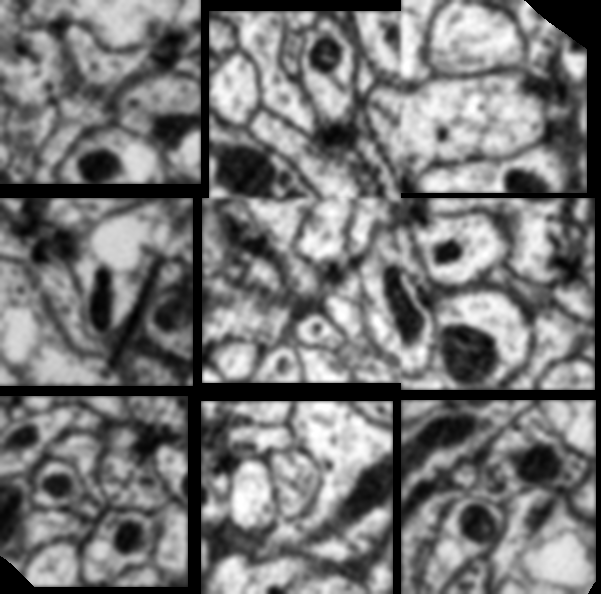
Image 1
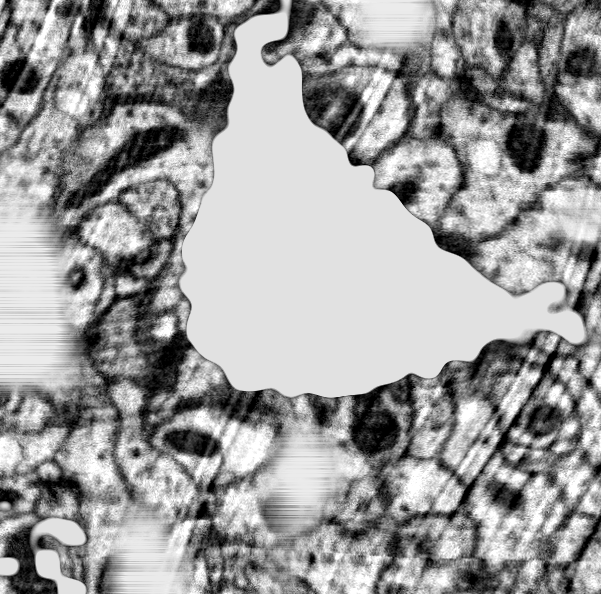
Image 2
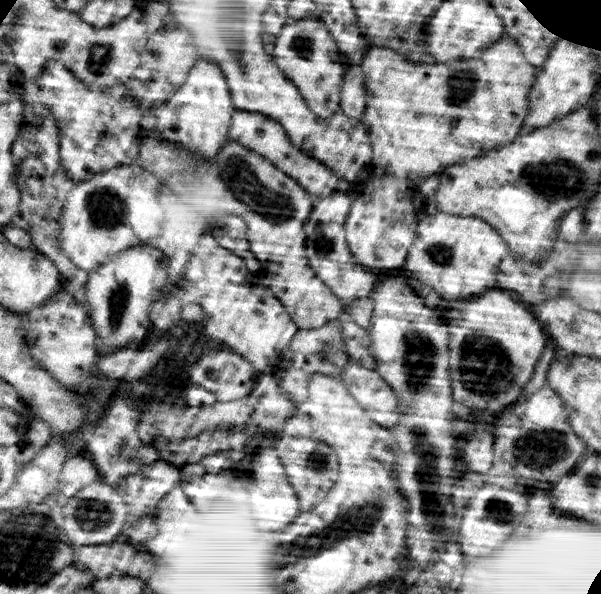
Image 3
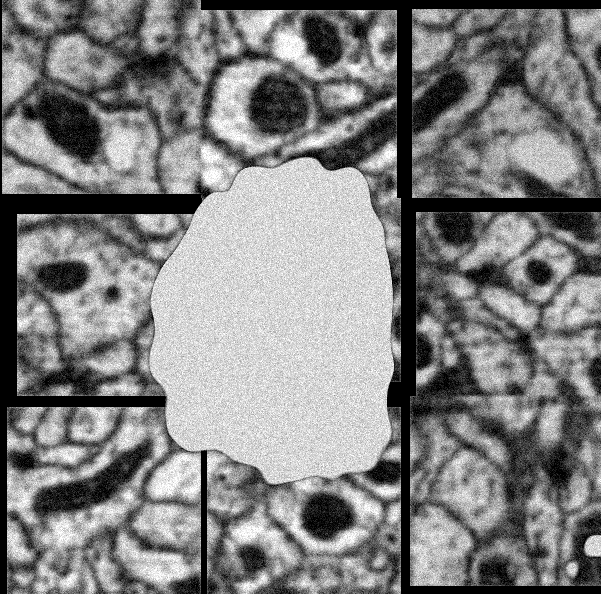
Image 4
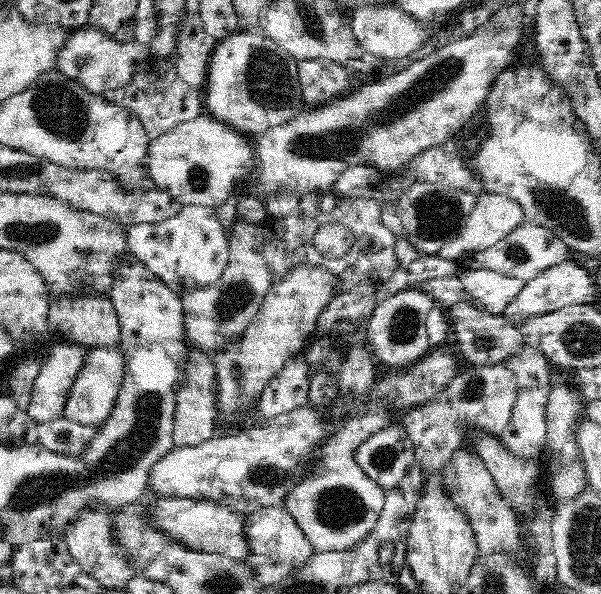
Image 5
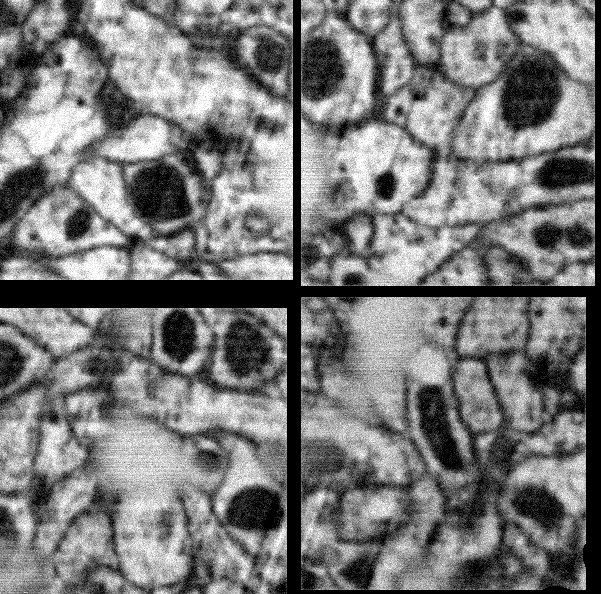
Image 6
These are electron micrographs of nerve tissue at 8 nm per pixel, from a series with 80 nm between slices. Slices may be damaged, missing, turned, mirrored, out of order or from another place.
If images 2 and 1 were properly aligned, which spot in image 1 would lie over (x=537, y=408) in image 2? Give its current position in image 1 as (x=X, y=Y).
(x=328, y=74)

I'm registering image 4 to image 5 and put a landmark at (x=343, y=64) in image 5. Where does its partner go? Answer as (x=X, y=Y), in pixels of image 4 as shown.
(x=356, y=79)

